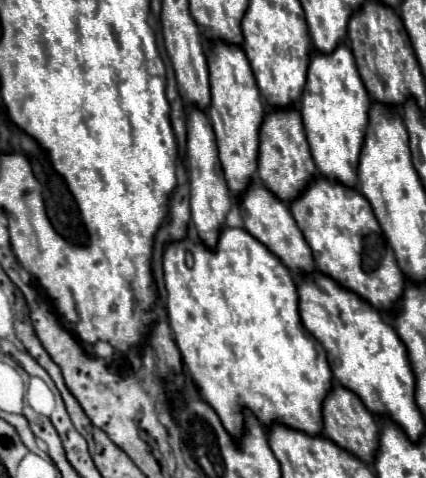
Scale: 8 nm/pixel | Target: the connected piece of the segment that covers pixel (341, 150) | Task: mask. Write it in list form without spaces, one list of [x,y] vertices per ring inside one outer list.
[[[341,44],[333,54],[313,52],[299,112],[319,174],[335,182],[343,182],[343,186],[355,188],[359,154],[369,122],[369,110],[371,98],[359,78],[351,50]]]

